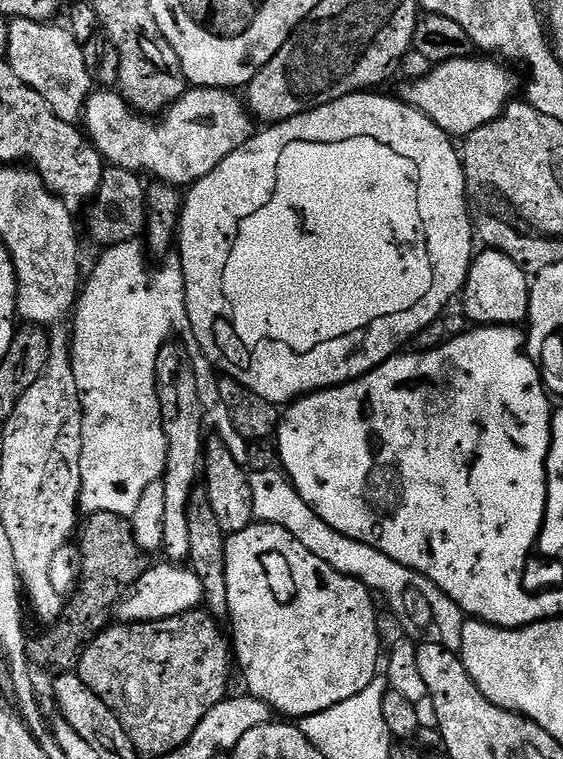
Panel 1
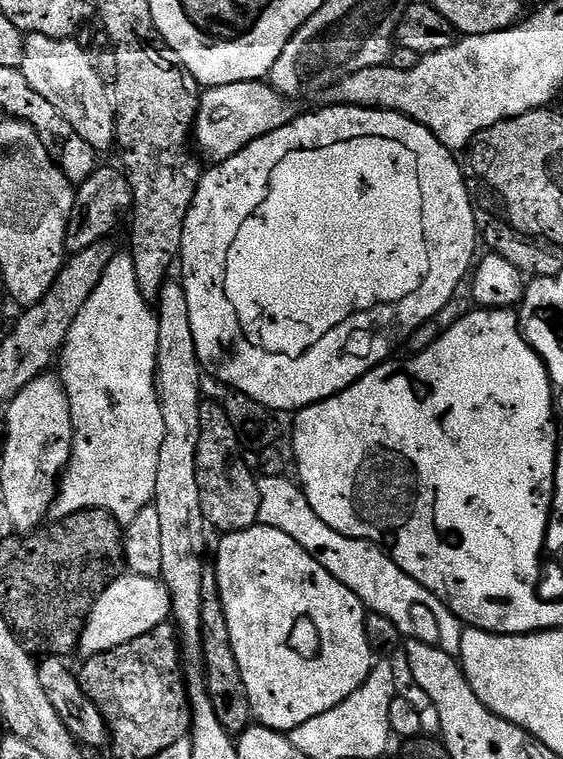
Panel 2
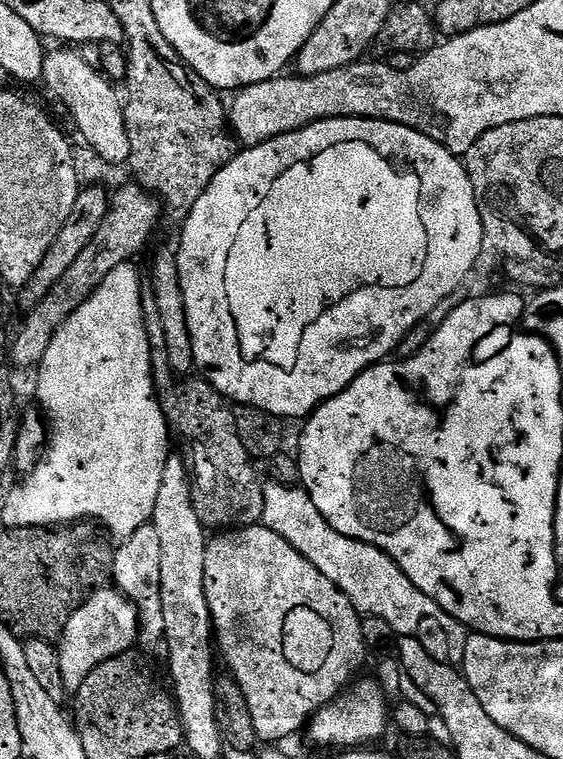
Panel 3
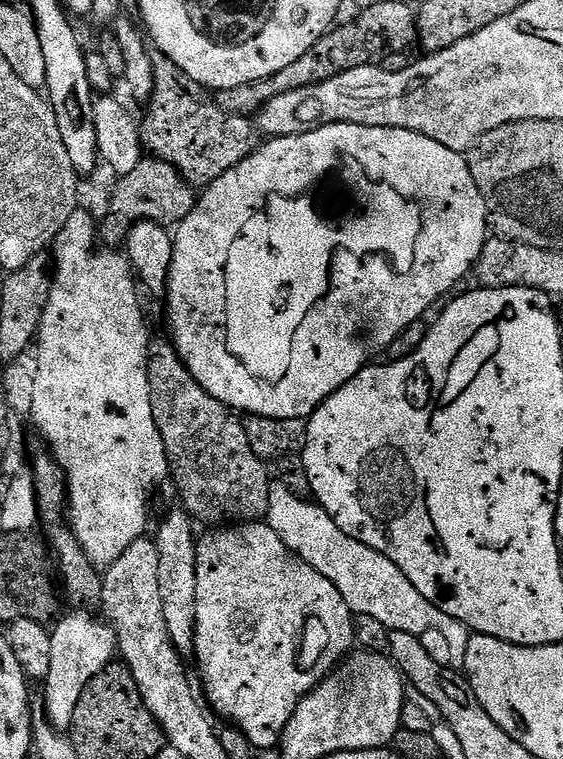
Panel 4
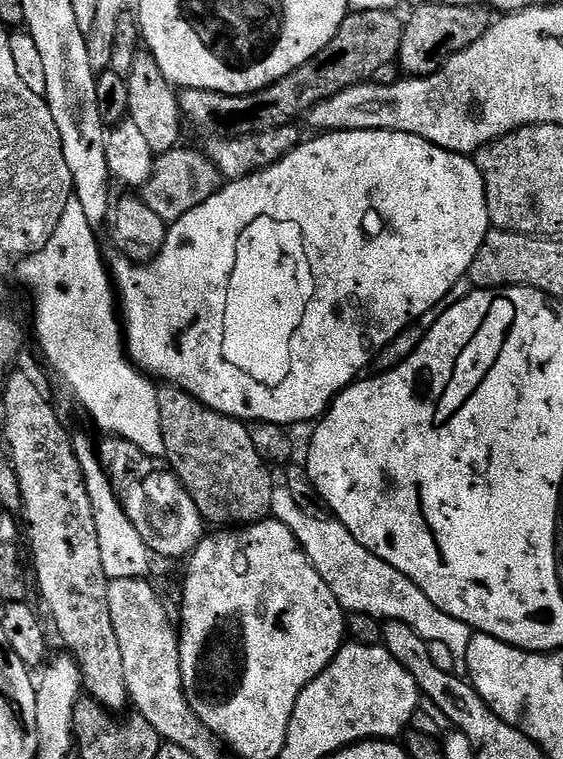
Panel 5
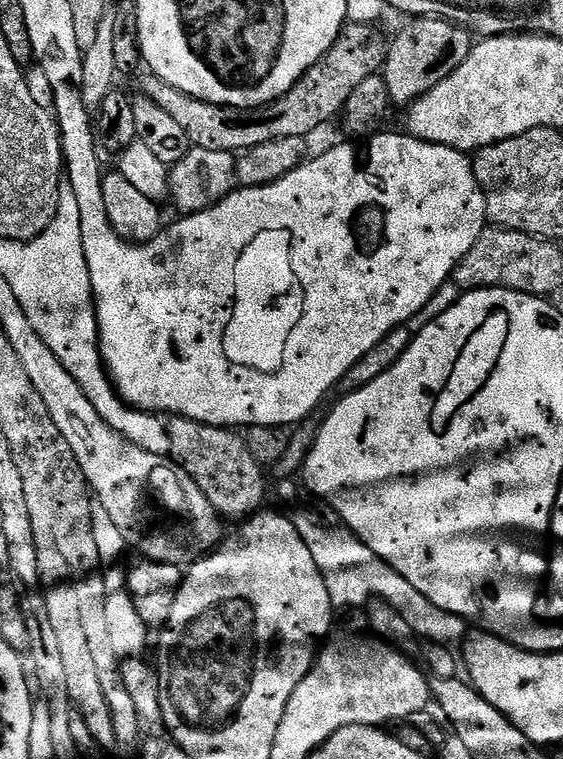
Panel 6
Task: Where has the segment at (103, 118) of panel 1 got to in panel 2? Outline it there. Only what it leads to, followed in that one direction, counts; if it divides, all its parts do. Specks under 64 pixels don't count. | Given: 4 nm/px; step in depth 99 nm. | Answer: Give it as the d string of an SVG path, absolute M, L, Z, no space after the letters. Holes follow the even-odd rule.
M251 80L234 82L230 86L207 89L200 97L200 112L196 115L194 144L208 162L228 160L250 142L286 126L298 115L297 105L273 90L271 83Z

